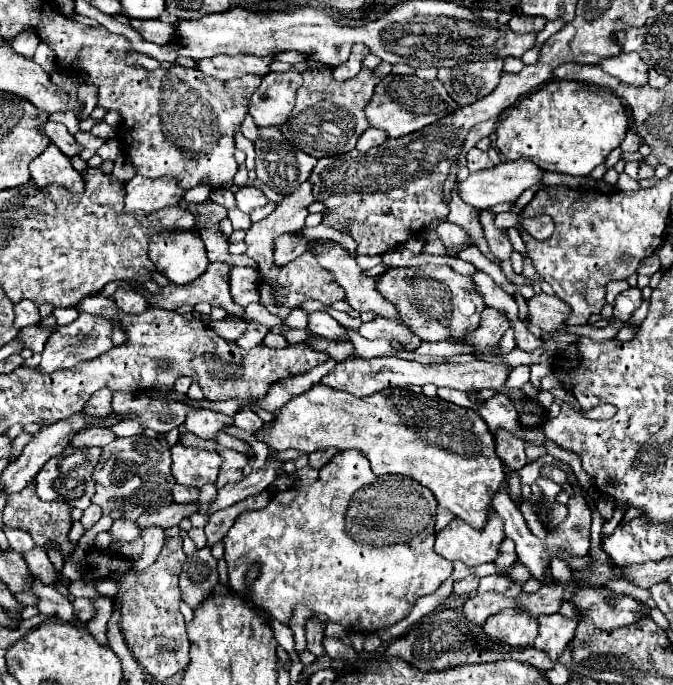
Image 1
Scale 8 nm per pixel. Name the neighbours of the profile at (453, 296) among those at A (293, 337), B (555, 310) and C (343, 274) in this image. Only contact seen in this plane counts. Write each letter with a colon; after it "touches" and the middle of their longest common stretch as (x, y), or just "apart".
A: apart
B: apart
C: touches (387, 299)

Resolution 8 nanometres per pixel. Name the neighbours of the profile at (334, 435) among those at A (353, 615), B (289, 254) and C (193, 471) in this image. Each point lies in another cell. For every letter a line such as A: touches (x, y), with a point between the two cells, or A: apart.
A: touches (365, 457)
B: apart
C: apart

